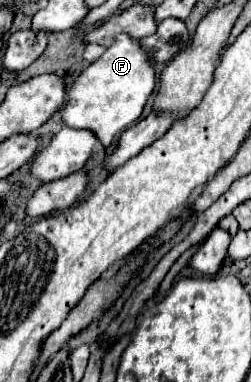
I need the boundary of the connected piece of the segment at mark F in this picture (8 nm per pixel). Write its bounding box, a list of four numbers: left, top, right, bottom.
[62,34,156,146]

